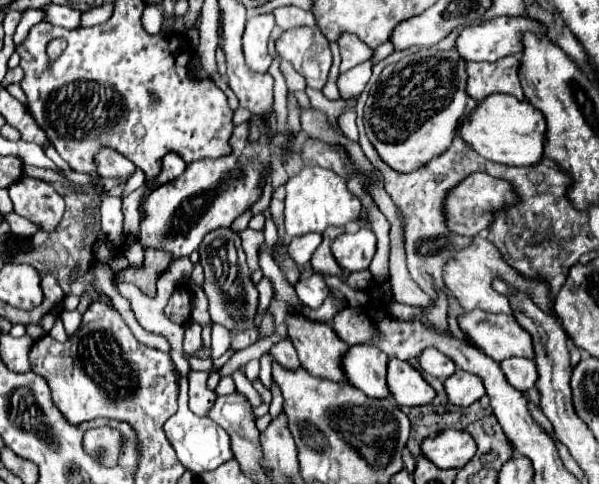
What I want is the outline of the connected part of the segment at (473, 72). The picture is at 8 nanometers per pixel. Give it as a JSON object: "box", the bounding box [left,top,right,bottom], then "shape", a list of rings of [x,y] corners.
{"box":[466,55,522,101],"shape":[[[514,55],[502,57],[496,63],[466,63],[466,93],[476,101],[492,93],[510,93],[522,101],[518,63],[520,59]]]}

